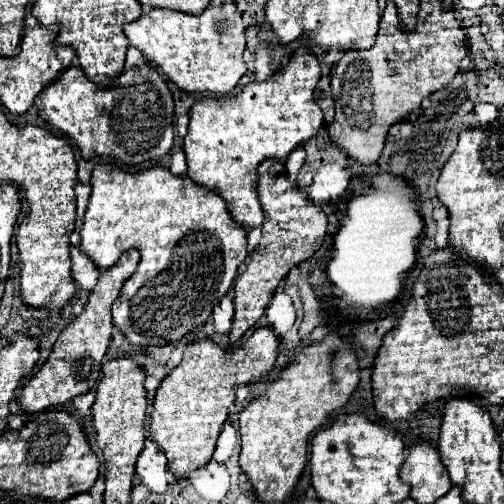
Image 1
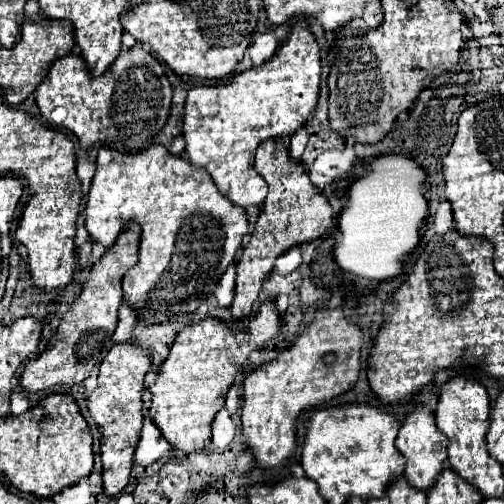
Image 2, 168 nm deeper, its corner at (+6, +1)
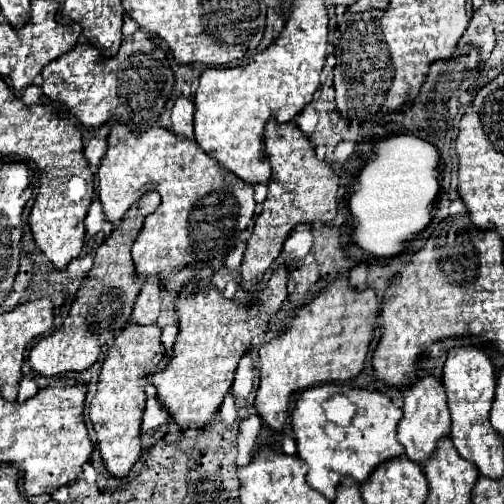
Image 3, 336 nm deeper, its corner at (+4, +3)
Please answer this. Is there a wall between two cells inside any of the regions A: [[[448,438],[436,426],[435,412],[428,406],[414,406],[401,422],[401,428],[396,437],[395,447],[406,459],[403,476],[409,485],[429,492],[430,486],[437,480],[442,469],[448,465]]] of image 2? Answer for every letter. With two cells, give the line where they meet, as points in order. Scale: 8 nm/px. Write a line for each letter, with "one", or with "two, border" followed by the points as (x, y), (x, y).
A: one

